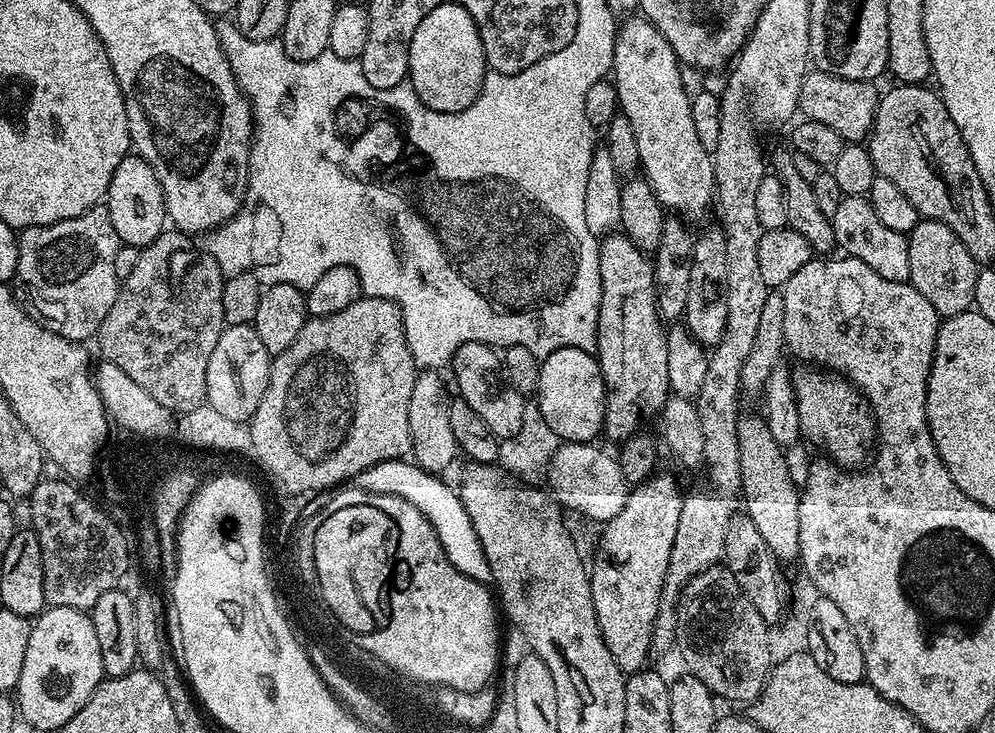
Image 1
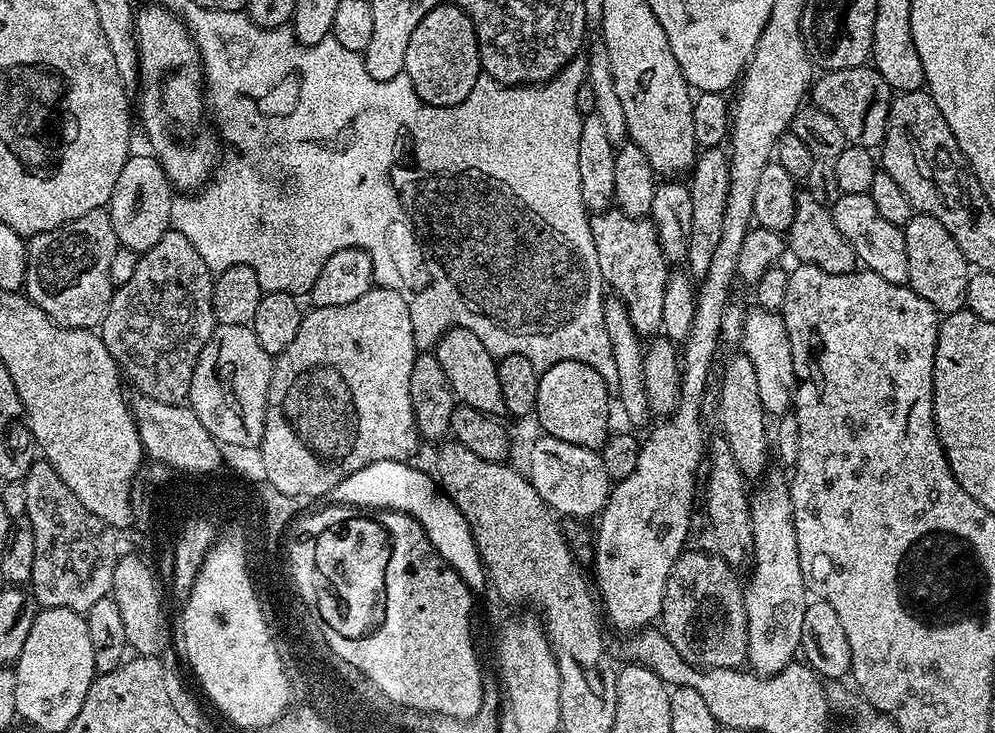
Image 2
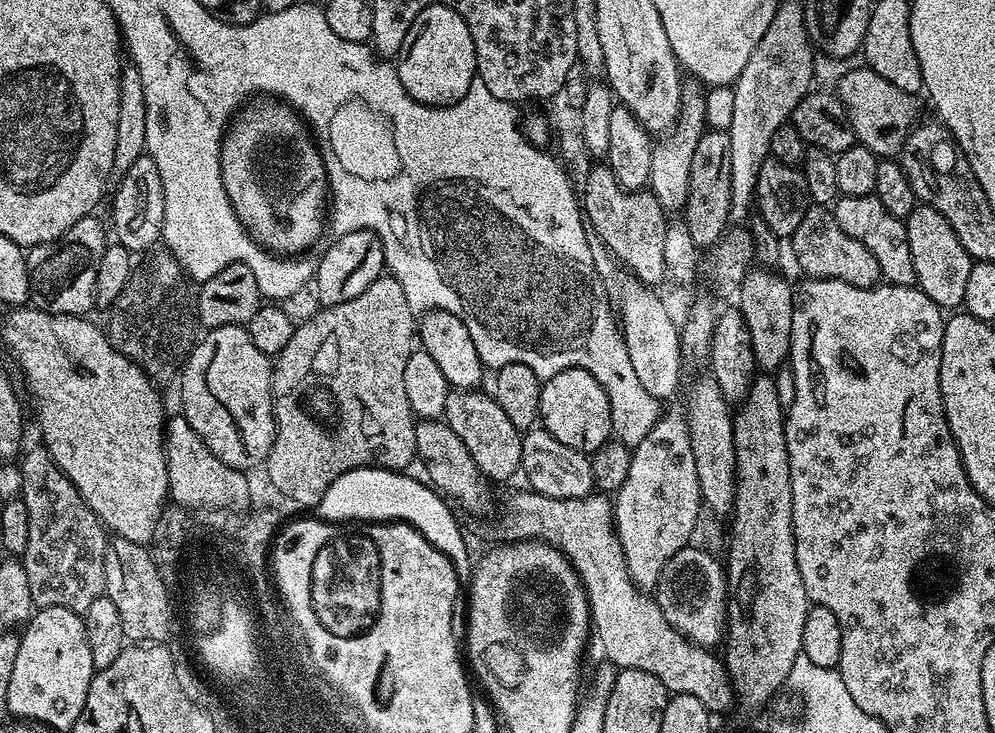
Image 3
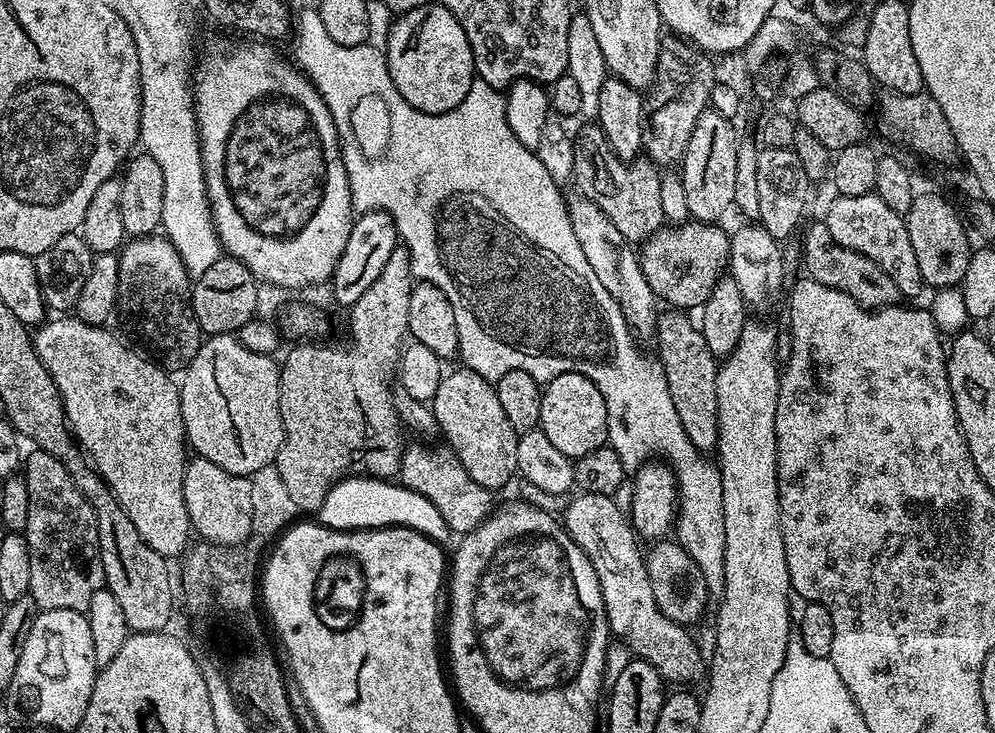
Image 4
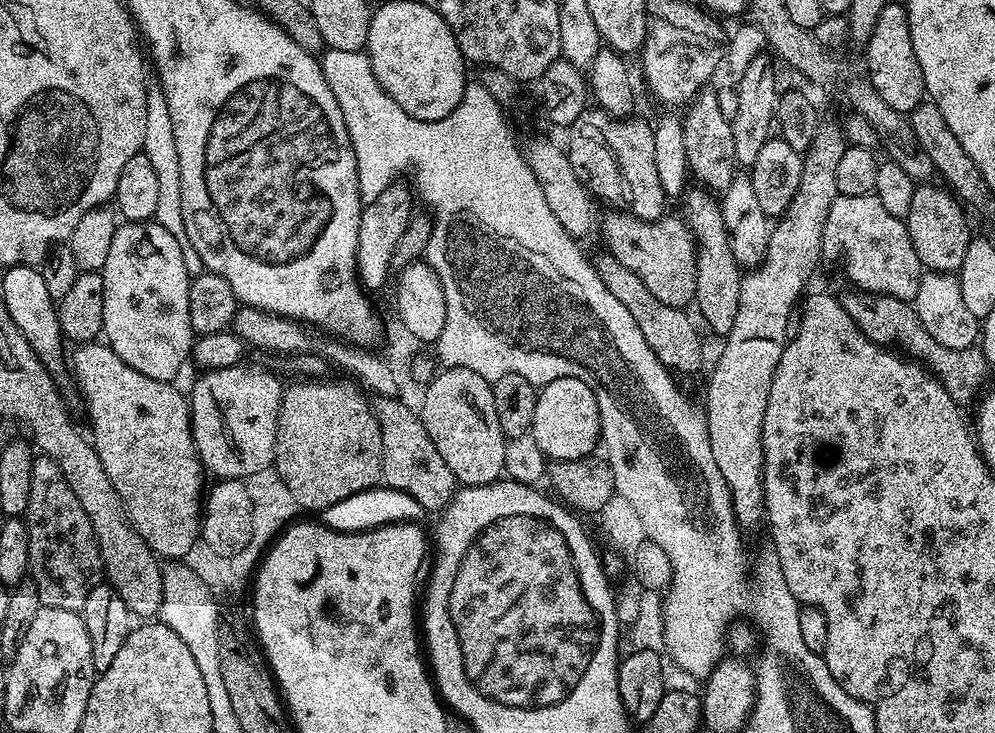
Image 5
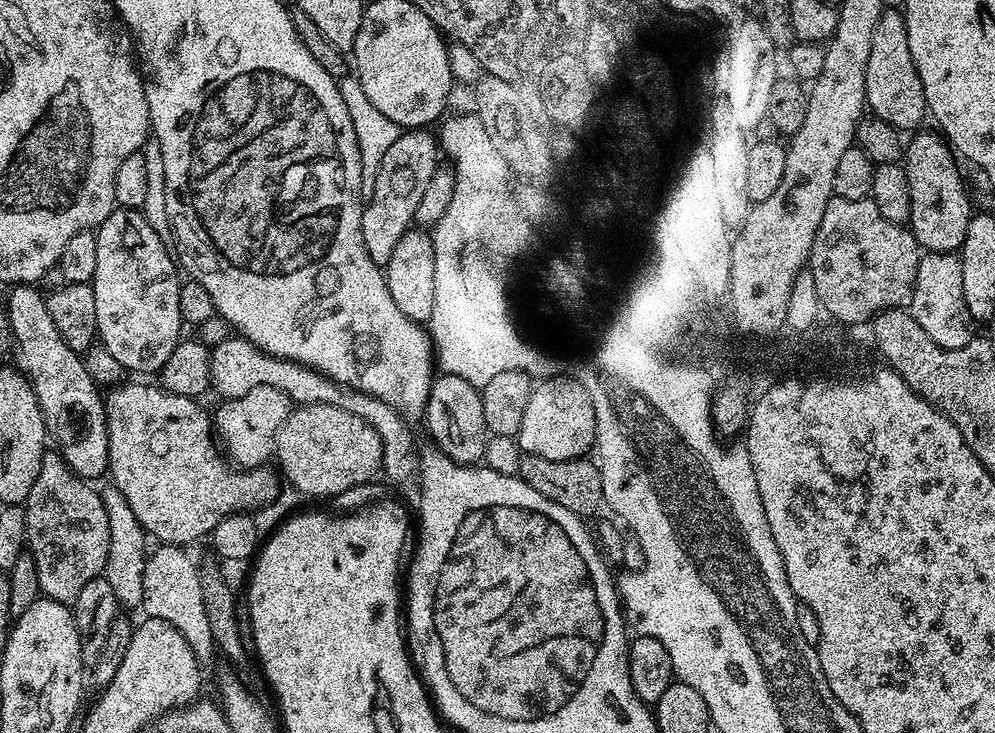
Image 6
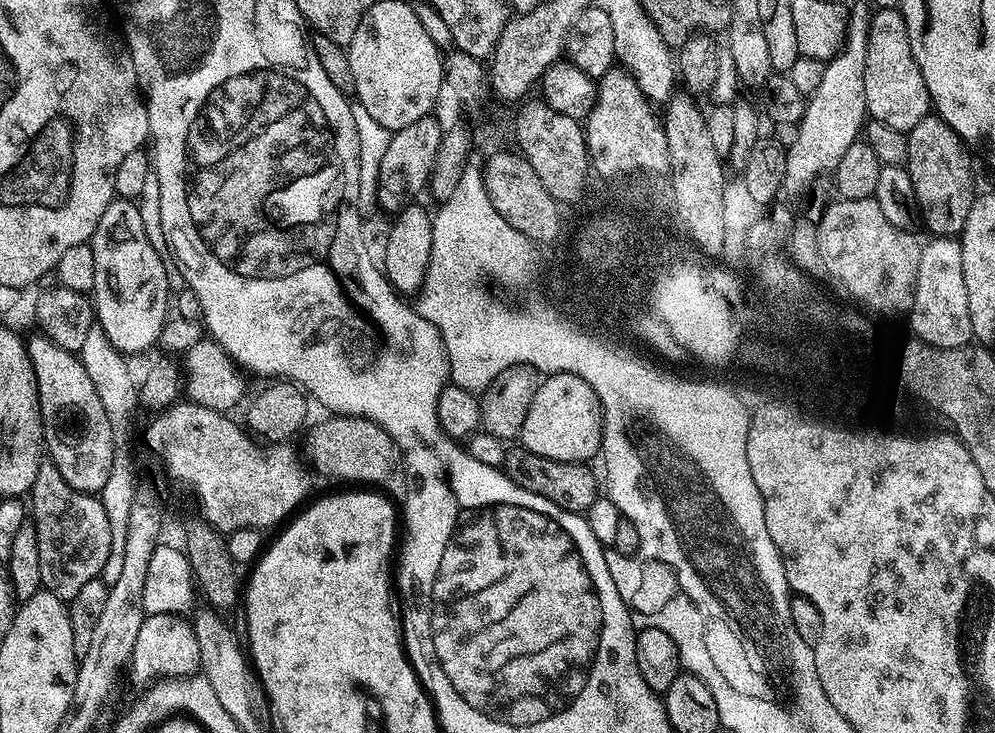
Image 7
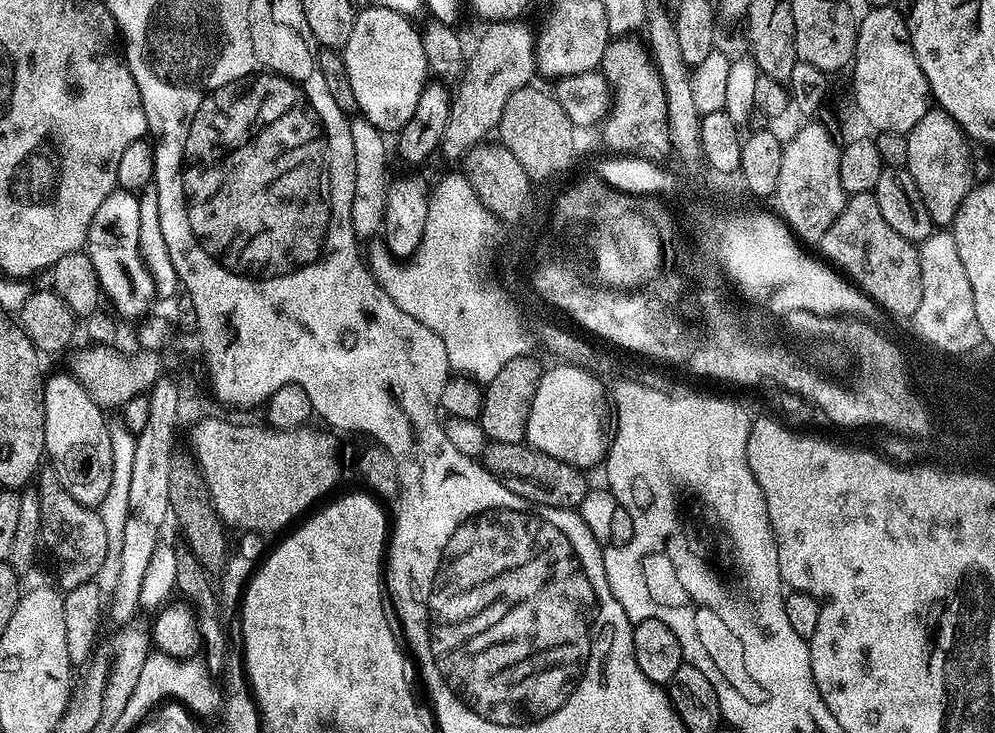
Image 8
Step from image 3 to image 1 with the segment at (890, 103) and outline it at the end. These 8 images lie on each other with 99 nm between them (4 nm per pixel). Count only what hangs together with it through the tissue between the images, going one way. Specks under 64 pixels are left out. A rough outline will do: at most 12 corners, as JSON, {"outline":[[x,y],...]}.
{"outline":[[809,71],[799,115],[867,141],[881,98],[871,80]]}

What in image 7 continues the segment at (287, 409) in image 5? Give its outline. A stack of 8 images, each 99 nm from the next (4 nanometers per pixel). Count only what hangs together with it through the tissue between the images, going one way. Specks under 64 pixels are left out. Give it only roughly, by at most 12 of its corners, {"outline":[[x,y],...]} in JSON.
{"outline":[[361,416],[308,436],[311,467],[356,486],[398,468],[396,443]]}

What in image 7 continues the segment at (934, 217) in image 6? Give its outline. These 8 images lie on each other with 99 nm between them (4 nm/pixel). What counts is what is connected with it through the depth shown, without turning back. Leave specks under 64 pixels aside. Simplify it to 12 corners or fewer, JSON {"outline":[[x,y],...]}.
{"outline":[[929,114],[910,129],[910,182],[933,237],[959,237],[972,192],[960,135]]}

